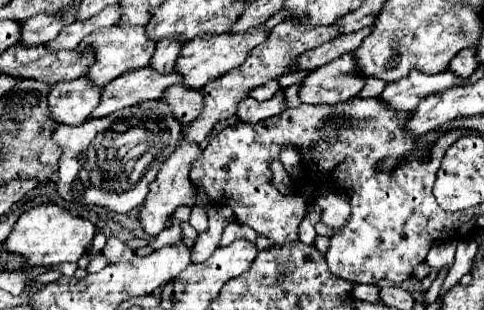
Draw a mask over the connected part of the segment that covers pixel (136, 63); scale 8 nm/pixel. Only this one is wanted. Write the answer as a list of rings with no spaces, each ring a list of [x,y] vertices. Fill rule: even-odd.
[[[114,24],[110,28],[100,28],[92,34],[88,34],[86,40],[80,44],[80,48],[86,48],[86,46],[94,46],[94,50],[96,50],[96,62],[88,70],[88,76],[92,78],[92,82],[96,86],[106,86],[108,82],[112,82],[114,78],[118,78],[124,72],[148,66],[154,50],[156,50],[156,42],[152,38],[148,38],[144,26],[120,26],[120,24]]]

